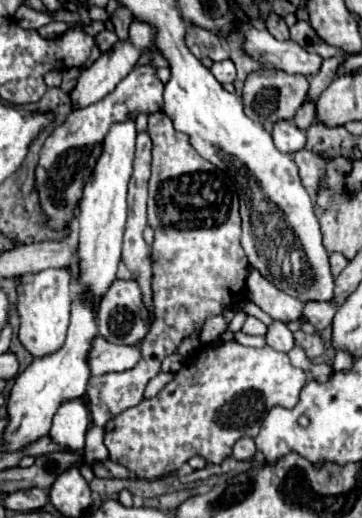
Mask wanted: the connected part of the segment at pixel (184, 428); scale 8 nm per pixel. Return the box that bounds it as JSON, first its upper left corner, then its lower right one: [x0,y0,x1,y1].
[104,330,306,480]

